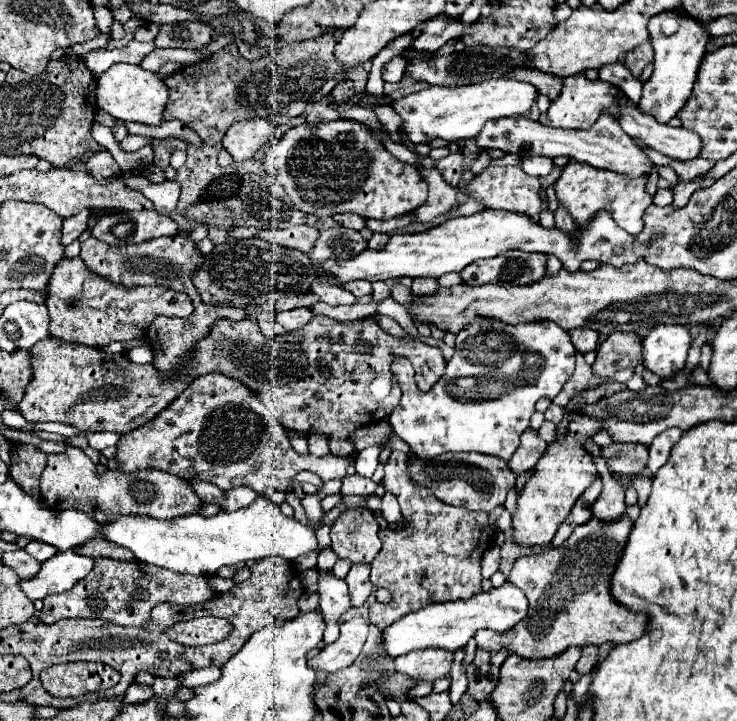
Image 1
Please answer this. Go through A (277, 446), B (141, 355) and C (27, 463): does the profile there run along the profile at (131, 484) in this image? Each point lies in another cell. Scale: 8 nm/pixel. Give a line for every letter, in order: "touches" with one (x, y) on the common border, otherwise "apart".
A: touches (154, 469)
B: apart
C: touches (40, 477)

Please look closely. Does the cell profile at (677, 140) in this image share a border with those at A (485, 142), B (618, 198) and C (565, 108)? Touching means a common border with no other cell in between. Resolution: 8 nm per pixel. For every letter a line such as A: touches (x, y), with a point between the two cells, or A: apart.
A: touches (627, 133)
B: apart
C: touches (620, 106)

